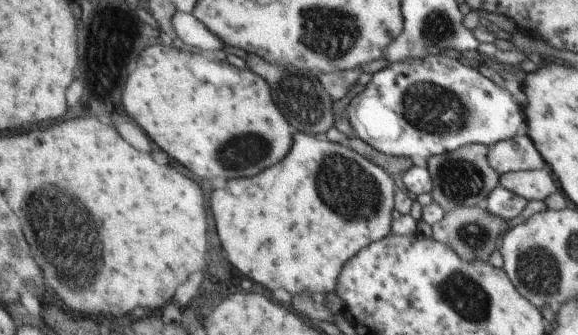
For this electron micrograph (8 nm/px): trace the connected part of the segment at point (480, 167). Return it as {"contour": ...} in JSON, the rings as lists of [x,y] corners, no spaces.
{"contour":[[[485,144],[465,145],[457,150],[439,156],[431,156],[427,161],[427,168],[433,183],[432,199],[445,212],[453,210],[455,206],[477,206],[483,204],[485,198],[500,184],[500,174],[489,166],[488,150]]]}

